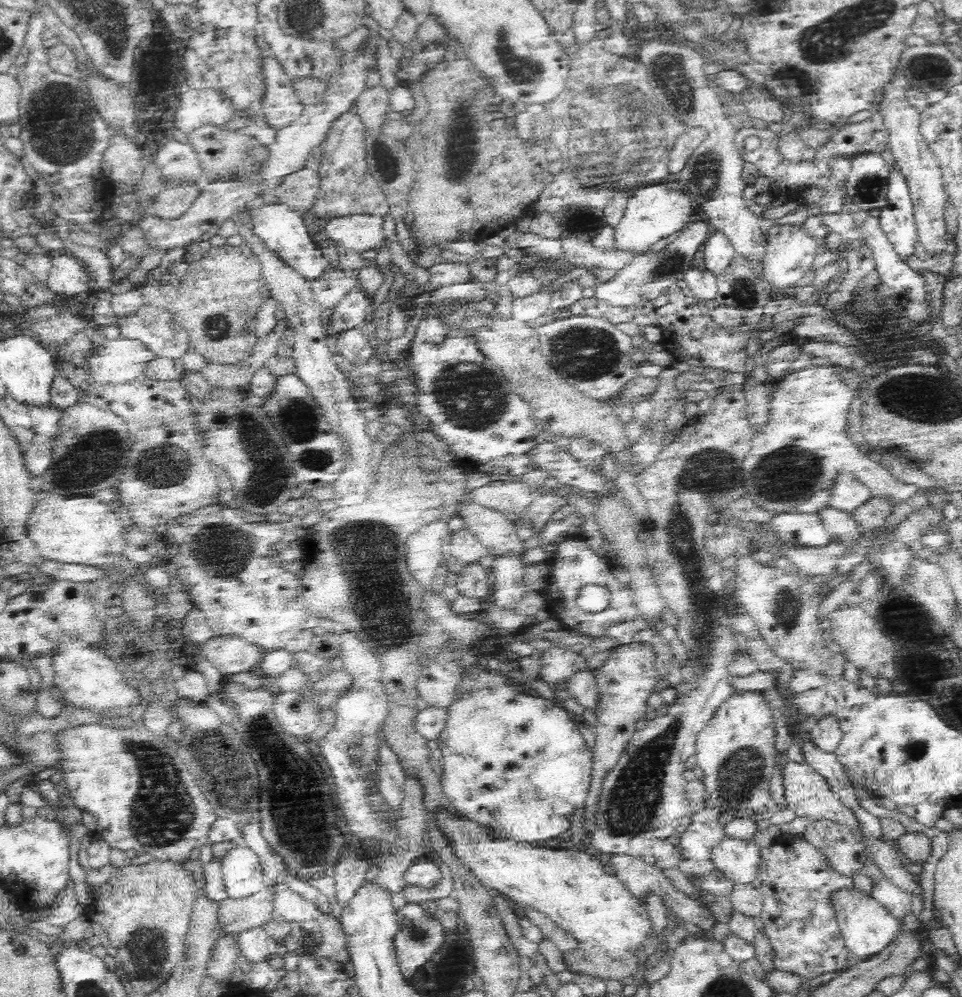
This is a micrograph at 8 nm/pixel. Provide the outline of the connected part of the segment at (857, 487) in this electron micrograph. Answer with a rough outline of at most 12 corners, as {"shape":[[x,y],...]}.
{"shape":[[852,476],[838,477],[830,506],[850,515],[873,497]]}

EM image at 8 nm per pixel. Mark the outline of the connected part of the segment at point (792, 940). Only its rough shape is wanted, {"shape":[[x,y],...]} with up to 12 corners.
{"shape":[[802,838],[751,884],[774,968],[804,981],[850,951],[829,896],[853,880]]}

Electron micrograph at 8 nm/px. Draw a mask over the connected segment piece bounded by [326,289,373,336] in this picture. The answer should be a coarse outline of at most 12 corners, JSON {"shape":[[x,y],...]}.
{"shape":[[346,294],[329,318],[326,334],[361,327],[373,295]]}

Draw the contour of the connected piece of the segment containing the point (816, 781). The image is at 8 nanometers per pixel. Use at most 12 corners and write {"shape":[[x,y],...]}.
{"shape":[[808,764],[782,766],[788,808],[809,823],[859,823]]}

